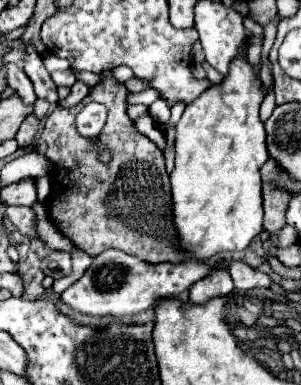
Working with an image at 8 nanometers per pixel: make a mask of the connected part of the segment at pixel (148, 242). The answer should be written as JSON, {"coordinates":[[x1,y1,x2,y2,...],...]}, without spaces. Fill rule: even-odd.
{"coordinates":[[105,70,101,76,103,80,77,106,59,106,49,114,35,142,35,150,53,162,53,190,45,200,49,218,59,222,61,232,89,256,97,256,107,248,119,248,151,264,185,262,189,254,181,248,173,222,173,198,163,152,147,136,141,136,127,116,129,92,125,84,113,78,113,70],[89,102,107,106,107,122,97,142,81,136,75,126,77,114],[101,150,111,152,109,162,99,160]]}

